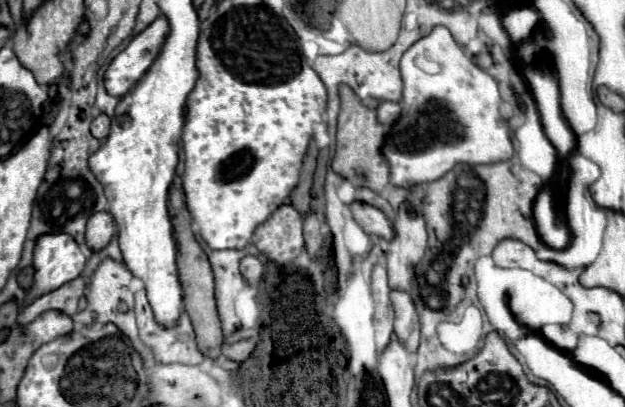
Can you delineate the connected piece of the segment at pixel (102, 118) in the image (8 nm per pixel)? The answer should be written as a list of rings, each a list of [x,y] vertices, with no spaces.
[[[101,113],[101,115],[95,117],[93,123],[91,123],[91,135],[93,135],[95,139],[99,139],[99,141],[105,141],[105,139],[107,139],[107,133],[109,133],[109,125],[111,125],[109,117]]]

